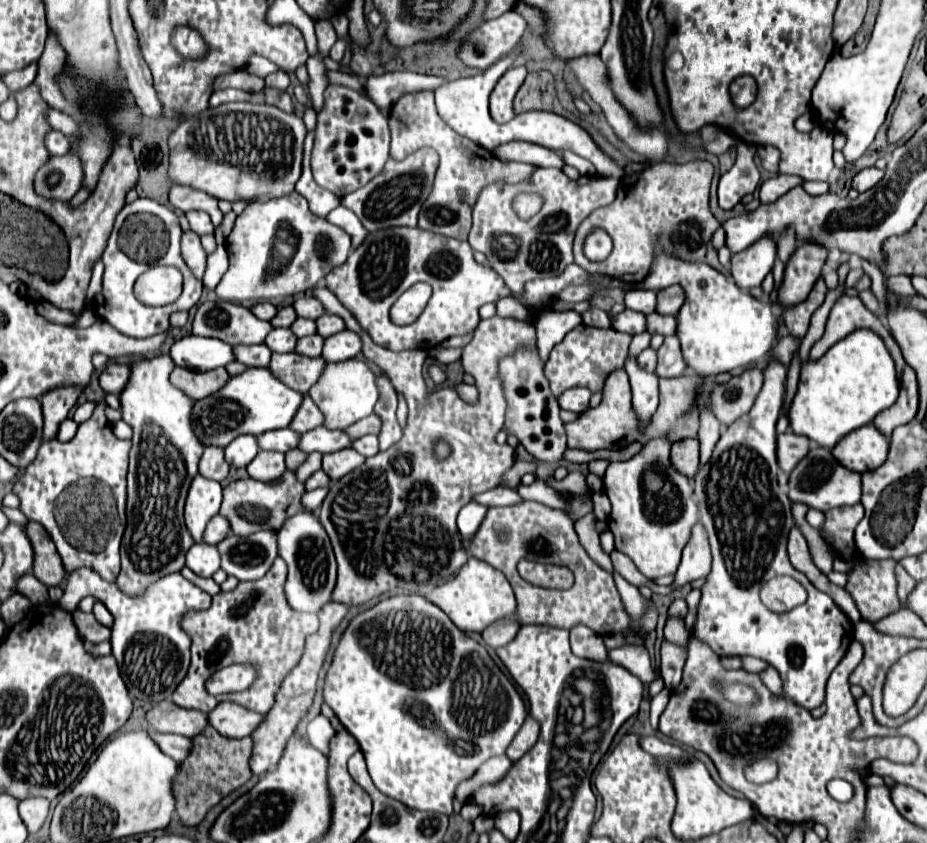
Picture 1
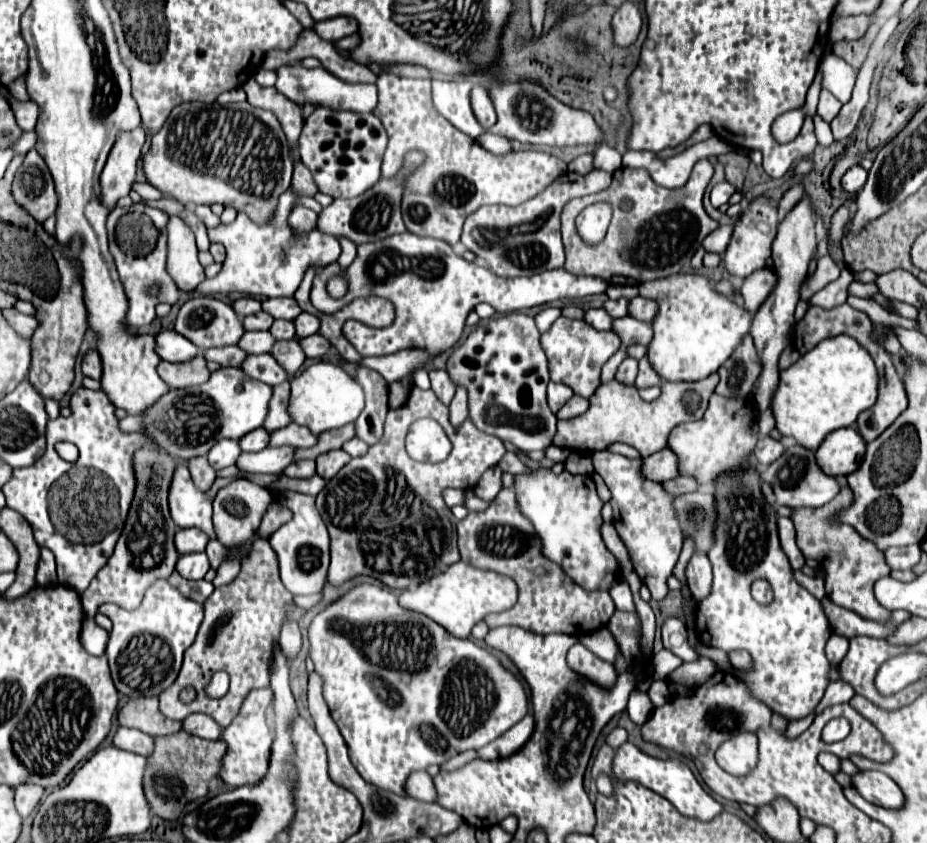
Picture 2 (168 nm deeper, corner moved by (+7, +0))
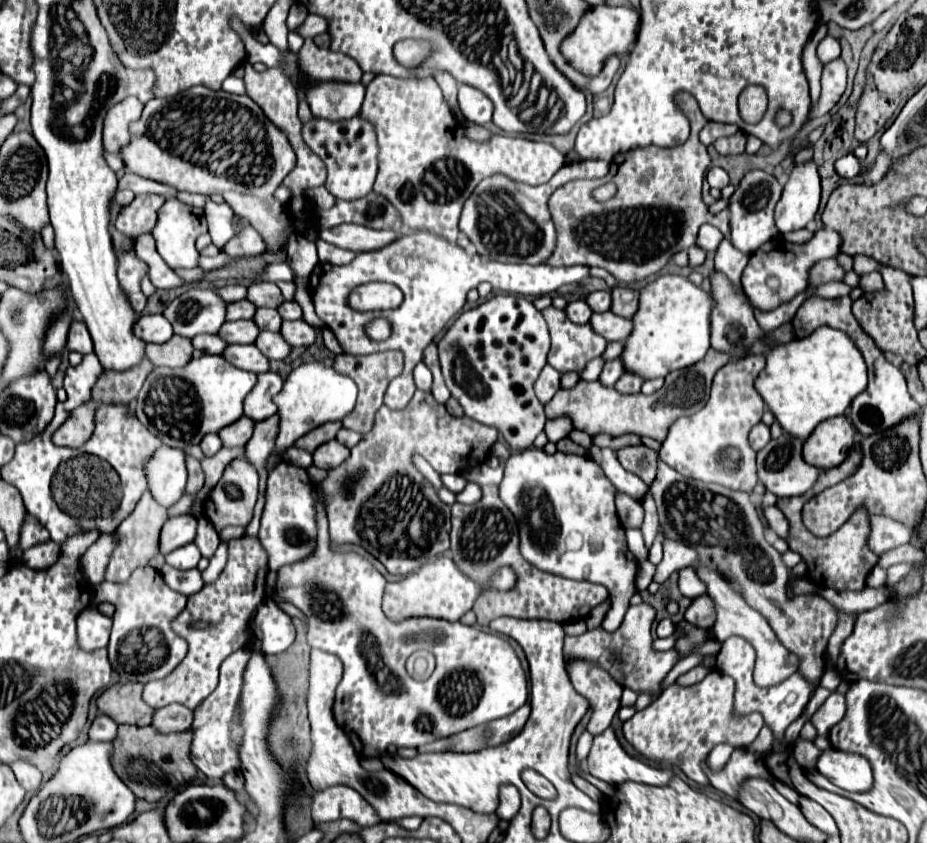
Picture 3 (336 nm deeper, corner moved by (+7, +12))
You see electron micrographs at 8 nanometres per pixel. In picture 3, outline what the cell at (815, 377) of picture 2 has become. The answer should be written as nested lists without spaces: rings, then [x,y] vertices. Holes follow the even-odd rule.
[[[818,327],[812,335],[804,339],[794,339],[786,345],[774,347],[774,351],[766,355],[766,359],[768,359],[768,371],[764,369],[760,373],[760,377],[756,379],[756,389],[770,407],[770,411],[774,413],[776,421],[782,425],[782,429],[788,431],[790,435],[798,435],[798,439],[808,439],[814,427],[824,419],[842,415],[850,407],[852,399],[868,387],[868,371],[862,353],[856,347],[856,343],[840,329]]]

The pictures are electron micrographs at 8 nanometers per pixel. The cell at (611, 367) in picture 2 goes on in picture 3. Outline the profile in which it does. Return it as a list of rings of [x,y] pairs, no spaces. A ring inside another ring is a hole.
[[[598,357],[598,359],[592,359],[588,365],[586,365],[586,371],[584,371],[584,375],[580,377],[580,379],[586,379],[586,381],[594,381],[594,379],[598,379],[600,377],[600,373],[602,373],[602,369],[604,369],[604,359],[602,357]]]

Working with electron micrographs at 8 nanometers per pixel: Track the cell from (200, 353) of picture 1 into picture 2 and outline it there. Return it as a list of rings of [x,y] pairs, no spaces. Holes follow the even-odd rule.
[[[160,331],[156,335],[156,347],[158,355],[170,363],[182,363],[200,353],[196,345],[192,345],[186,337],[178,335],[176,331]]]

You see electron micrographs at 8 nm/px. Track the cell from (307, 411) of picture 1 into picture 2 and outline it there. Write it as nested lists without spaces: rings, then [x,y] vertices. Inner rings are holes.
[[[280,383],[280,387],[272,387],[270,411],[266,415],[266,423],[262,425],[266,431],[276,431],[292,423],[288,415],[288,399],[290,399],[290,383]]]

